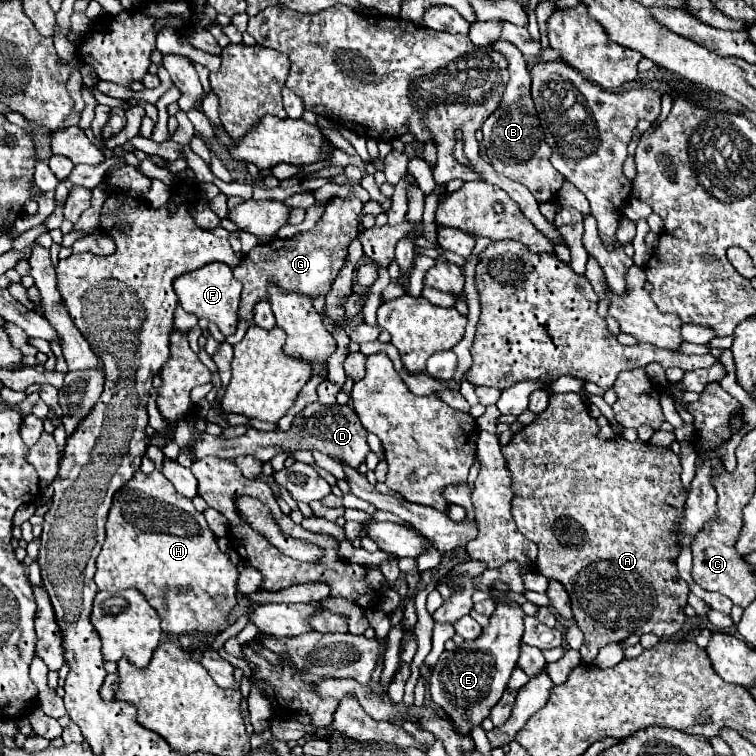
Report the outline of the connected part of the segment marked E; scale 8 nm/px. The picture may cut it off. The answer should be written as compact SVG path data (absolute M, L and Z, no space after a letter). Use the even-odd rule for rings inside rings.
M495 603L497 609L479 639L465 641L453 651L443 651L431 671L429 693L435 705L439 705L451 717L459 733L469 733L473 725L479 725L489 715L491 707L501 699L519 659L525 613L515 603Z

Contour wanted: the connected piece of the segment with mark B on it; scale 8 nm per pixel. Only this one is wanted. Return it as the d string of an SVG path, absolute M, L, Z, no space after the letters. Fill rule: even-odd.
M493 41L491 43L497 51L501 51L509 61L509 83L503 93L501 107L489 115L489 119L483 123L483 145L487 147L487 157L493 169L513 181L523 183L537 201L553 201L557 197L557 191L561 183L565 181L563 175L549 163L551 147L545 143L545 135L541 131L533 99L531 99L531 75L525 65L523 53L509 41Z

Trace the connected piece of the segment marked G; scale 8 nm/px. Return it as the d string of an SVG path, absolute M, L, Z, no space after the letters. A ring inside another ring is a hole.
M335 197L325 205L323 217L311 231L297 233L291 239L273 239L269 243L261 243L253 247L243 257L243 263L233 269L235 279L243 283L239 319L253 325L253 309L257 301L269 299L267 289L271 283L283 289L283 293L303 293L311 299L317 299L319 295L327 295L345 263L349 243L359 233L357 217L361 209L363 203L357 197L347 197L347 199Z

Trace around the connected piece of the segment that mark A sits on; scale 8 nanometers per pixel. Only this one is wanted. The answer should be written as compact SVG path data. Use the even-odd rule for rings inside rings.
M553 393L547 409L543 413L539 413L533 423L529 423L521 431L517 431L511 437L511 441L505 445L505 459L507 459L507 465L513 473L513 491L515 491L515 497L511 501L513 519L519 527L519 531L527 539L537 543L537 547L539 547L539 557L537 557L539 573L549 577L549 579L557 579L559 583L565 585L565 589L571 597L573 615L577 619L577 625L585 633L585 643L579 652L586 665L593 665L593 660L601 647L605 647L609 643L619 643L619 641L627 639L629 635L639 635L641 637L643 633L653 633L659 639L667 639L667 637L675 635L685 621L683 609L687 605L687 595L689 595L689 585L679 577L677 567L675 567L675 559L679 555L679 549L677 549L677 543L675 543L673 525L679 521L679 515L681 515L681 509L683 509L683 503L685 503L685 489L683 489L683 483L681 483L681 461L679 461L679 457L671 449L655 447L655 445L649 445L649 443L643 443L643 441L629 443L627 439L621 439L621 441L599 439L597 433L599 433L599 425L591 417L589 407L583 403L583 399L577 393L565 393L565 395Z

